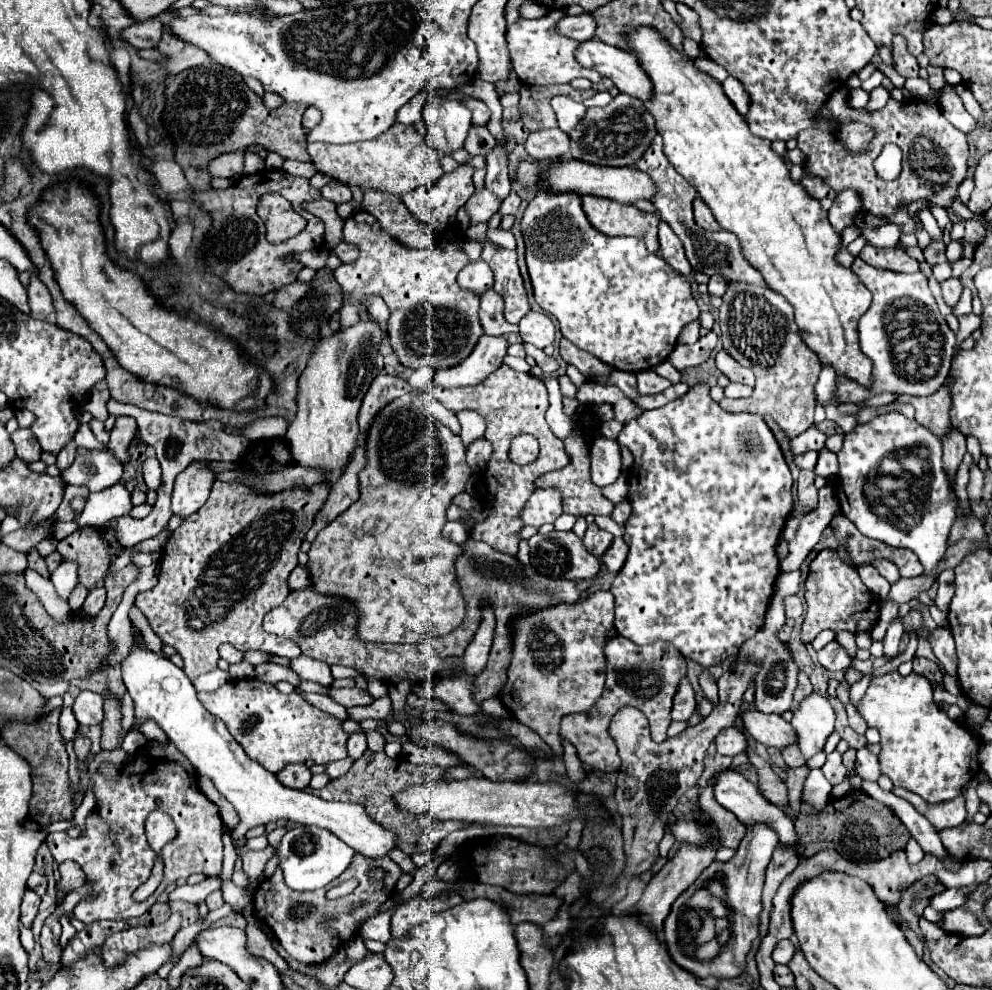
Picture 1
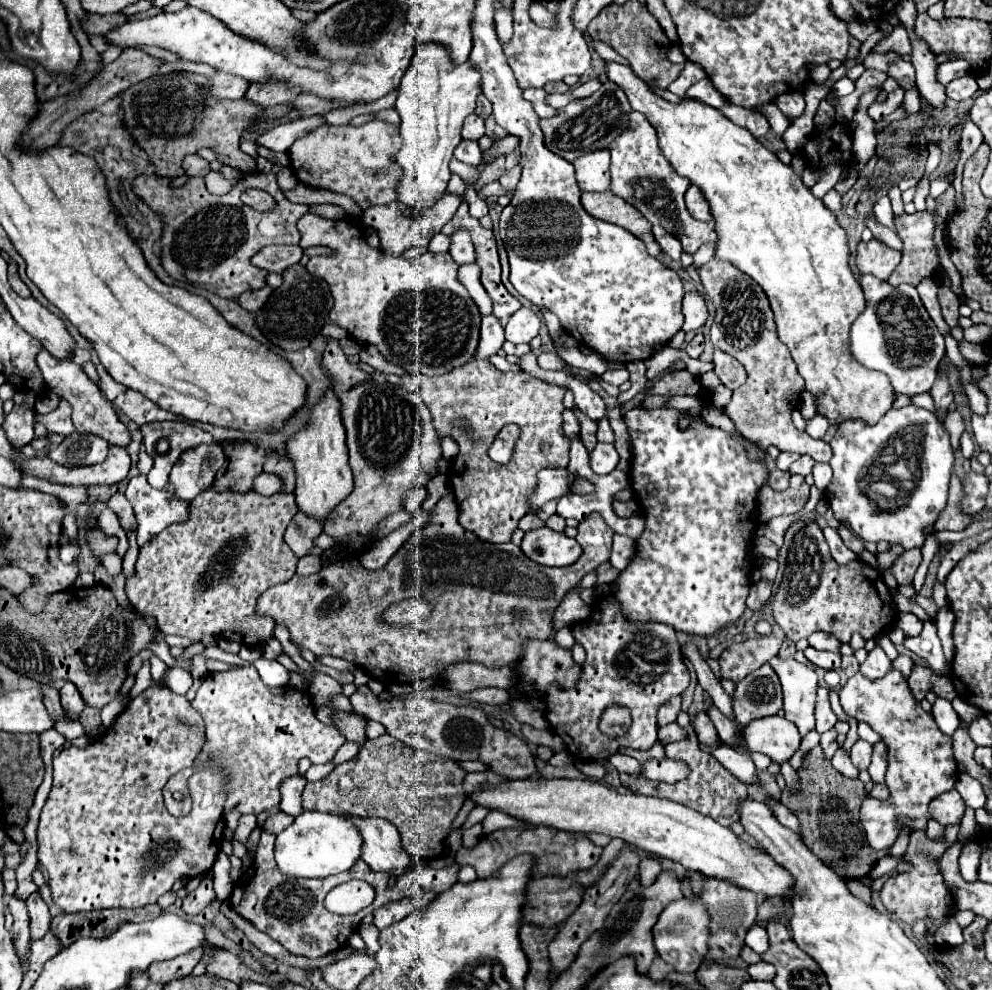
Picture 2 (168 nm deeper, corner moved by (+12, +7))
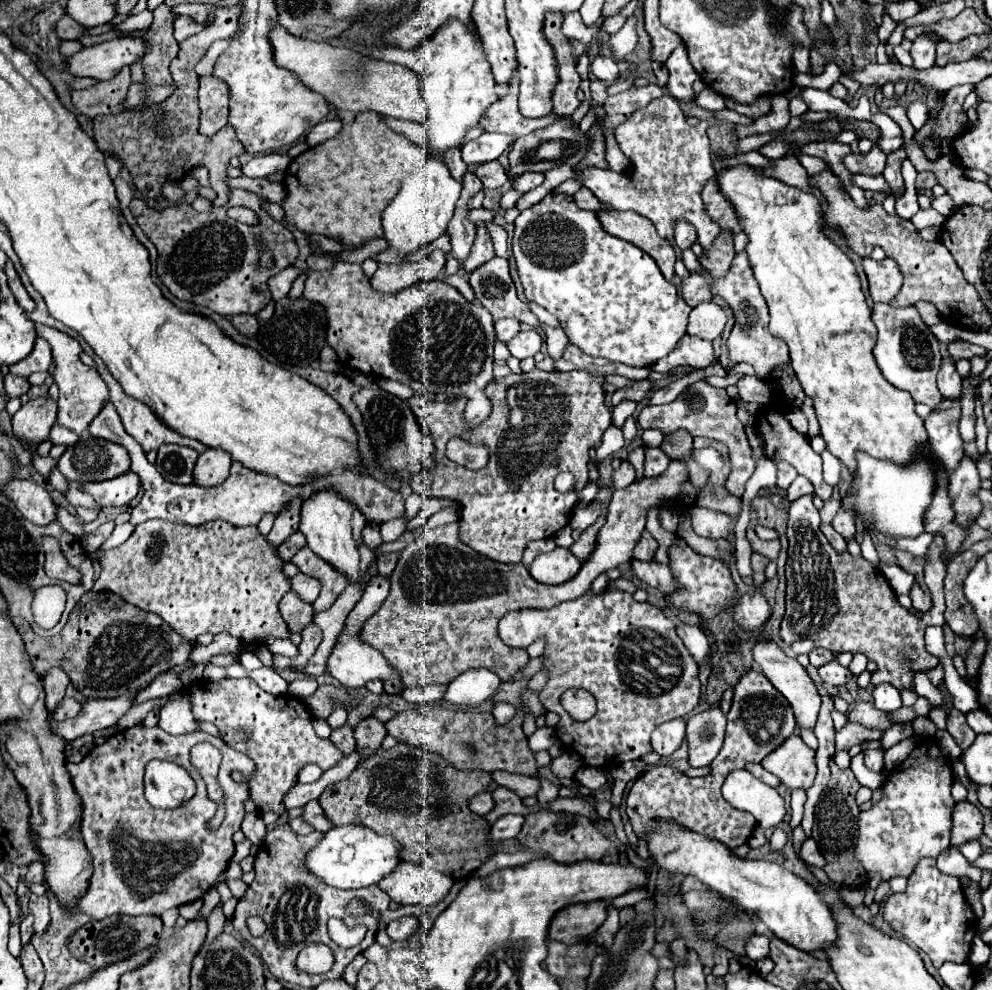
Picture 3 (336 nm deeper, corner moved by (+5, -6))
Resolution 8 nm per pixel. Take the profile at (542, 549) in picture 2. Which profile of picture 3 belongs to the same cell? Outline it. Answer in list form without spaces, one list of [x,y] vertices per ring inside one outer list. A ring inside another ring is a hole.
[[[555,548],[549,554],[541,554],[529,566],[529,574],[543,584],[561,584],[573,578],[581,568],[581,562],[565,548]]]

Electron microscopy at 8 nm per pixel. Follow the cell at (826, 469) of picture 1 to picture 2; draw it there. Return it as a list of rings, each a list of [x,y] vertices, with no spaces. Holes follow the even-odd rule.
[[[802,455],[796,463],[794,463],[794,467],[790,467],[790,473],[798,473],[798,475],[810,475],[812,473],[812,467],[814,467],[814,459],[810,459],[810,455]]]

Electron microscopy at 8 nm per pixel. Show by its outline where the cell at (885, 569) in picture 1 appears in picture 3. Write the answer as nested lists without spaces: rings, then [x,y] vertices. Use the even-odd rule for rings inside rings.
[[[839,508],[835,518],[831,520],[831,526],[843,538],[853,538],[855,536],[855,516],[853,516],[853,512],[849,512],[849,508]]]

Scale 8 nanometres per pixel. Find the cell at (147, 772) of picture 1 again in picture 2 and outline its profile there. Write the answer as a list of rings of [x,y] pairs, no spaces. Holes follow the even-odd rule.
[[[152,685],[128,703],[114,725],[108,727],[106,735],[94,739],[92,747],[78,749],[70,745],[56,755],[52,791],[42,807],[36,833],[38,861],[48,871],[48,885],[56,905],[60,905],[66,913],[96,911],[106,907],[136,909],[156,903],[160,895],[172,889],[178,877],[190,879],[210,871],[220,851],[224,831],[224,781],[212,767],[198,767],[200,771],[188,779],[192,809],[186,817],[172,817],[162,797],[162,787],[170,775],[190,767],[202,745],[204,723],[190,701],[184,695]]]

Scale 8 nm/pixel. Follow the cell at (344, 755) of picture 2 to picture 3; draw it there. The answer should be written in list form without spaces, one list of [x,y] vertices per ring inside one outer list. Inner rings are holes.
[[[367,718],[363,722],[359,722],[357,730],[355,730],[355,740],[357,740],[357,748],[363,748],[361,750],[361,758],[369,758],[383,742],[387,730],[385,730],[385,724],[377,718]]]

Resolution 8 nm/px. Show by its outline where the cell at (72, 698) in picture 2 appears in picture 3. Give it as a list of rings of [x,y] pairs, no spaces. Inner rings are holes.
[[[63,698],[63,702],[57,706],[57,710],[53,710],[53,720],[61,722],[67,718],[75,718],[81,712],[81,704],[75,698]]]

